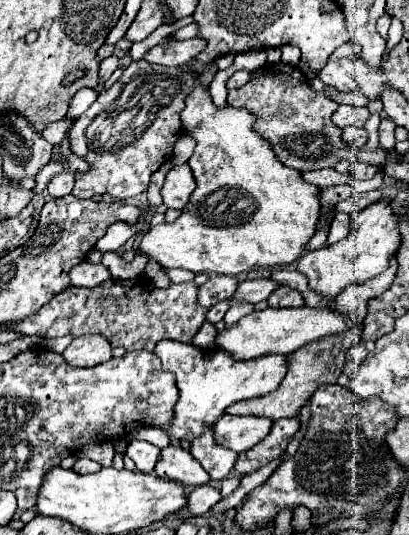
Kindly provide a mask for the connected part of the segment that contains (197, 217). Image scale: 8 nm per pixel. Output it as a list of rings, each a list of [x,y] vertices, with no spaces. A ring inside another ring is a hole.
[[[196,78],[196,84],[190,92],[190,96],[186,96],[186,108],[182,110],[182,128],[196,140],[196,148],[194,148],[194,154],[192,158],[188,160],[188,166],[192,168],[194,172],[194,178],[196,178],[196,190],[192,192],[186,208],[182,208],[180,216],[174,220],[174,222],[162,222],[158,226],[152,226],[142,242],[138,244],[136,250],[144,252],[148,258],[154,258],[156,262],[160,262],[164,268],[184,268],[184,270],[190,270],[194,274],[228,274],[228,276],[236,276],[236,274],[242,274],[242,272],[250,272],[254,268],[266,268],[266,266],[282,266],[282,264],[292,264],[296,258],[300,258],[304,254],[304,244],[314,236],[316,232],[316,222],[318,222],[318,216],[320,216],[320,202],[318,202],[318,188],[312,186],[312,184],[306,184],[300,176],[298,170],[294,168],[286,168],[276,156],[274,156],[274,150],[270,148],[270,142],[264,140],[262,136],[258,136],[258,132],[254,132],[254,114],[250,110],[244,110],[244,108],[232,108],[230,104],[224,104],[222,108],[218,108],[214,102],[212,102],[212,96],[210,96],[210,88],[208,86],[202,86],[202,82]],[[210,194],[218,194],[218,198],[208,198]]]

